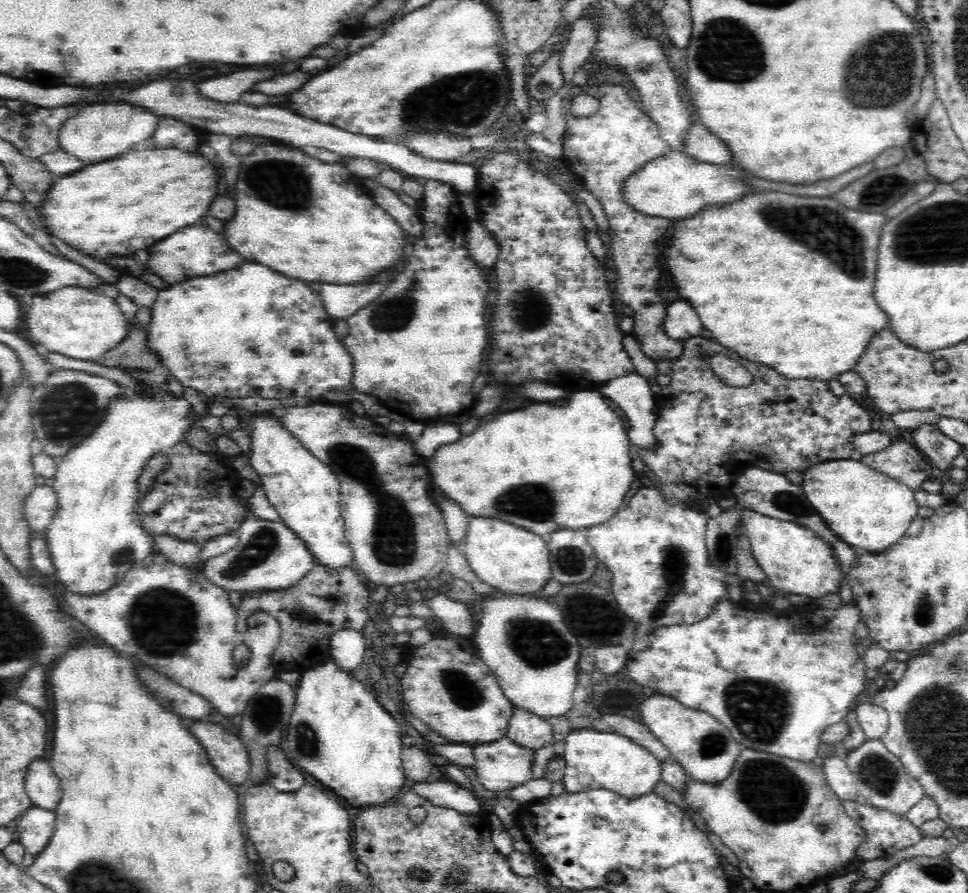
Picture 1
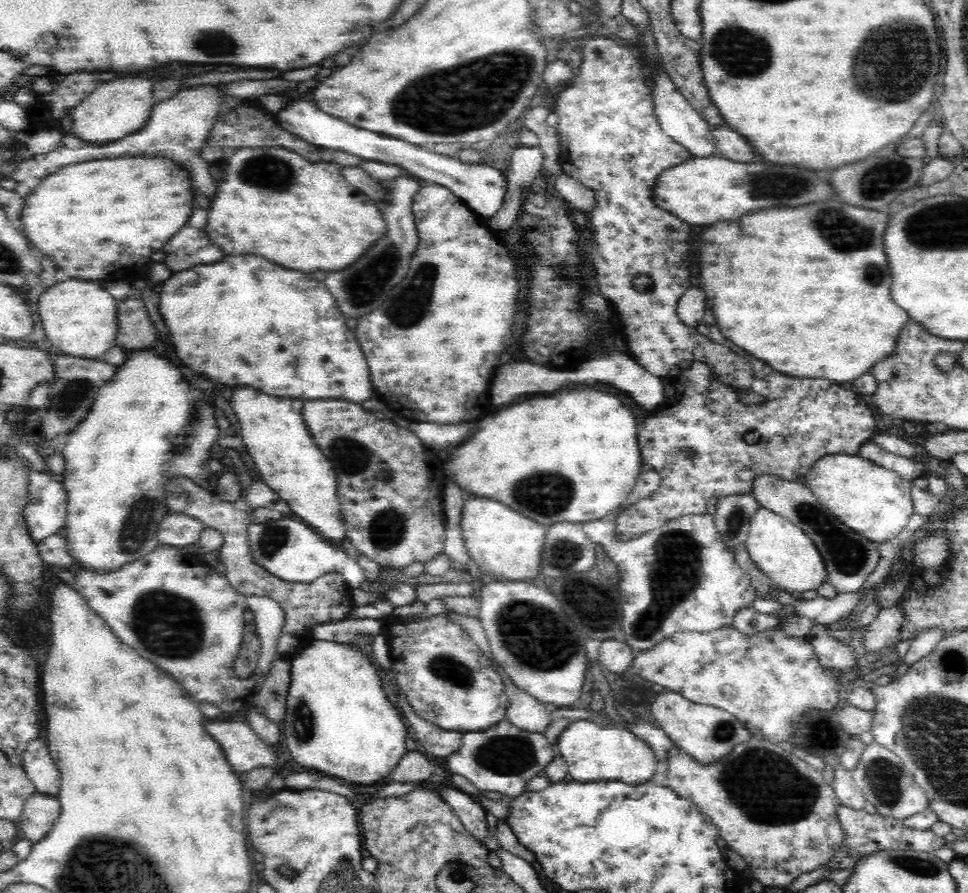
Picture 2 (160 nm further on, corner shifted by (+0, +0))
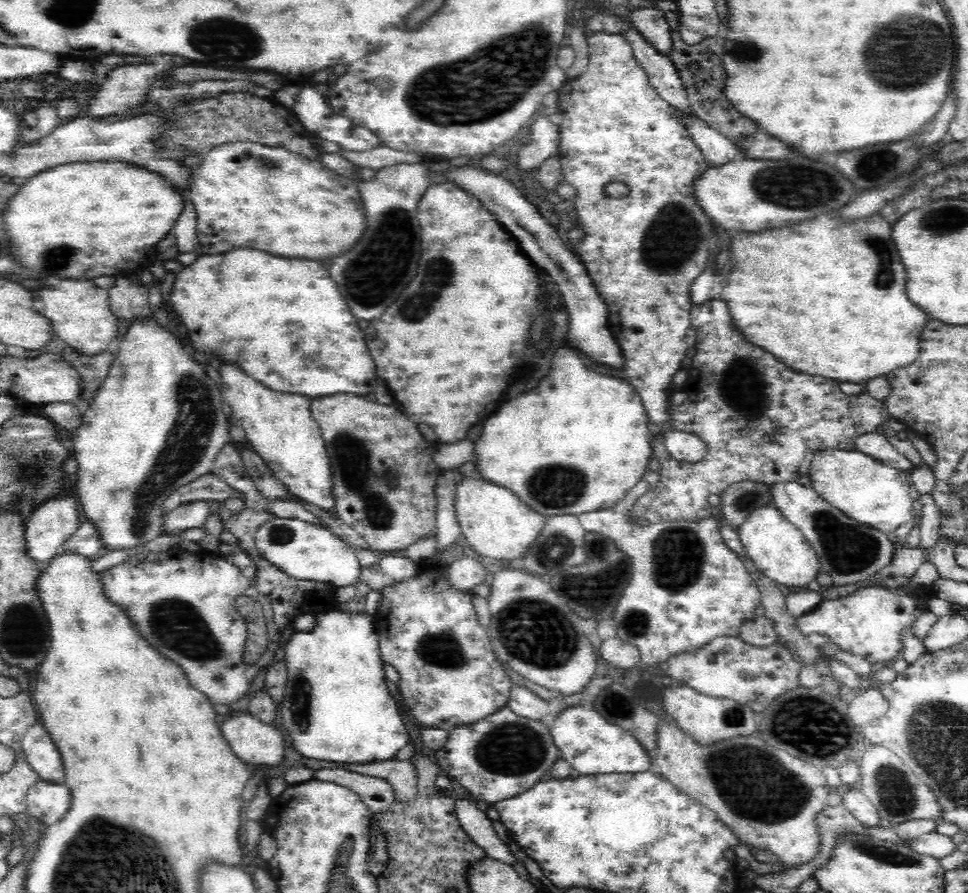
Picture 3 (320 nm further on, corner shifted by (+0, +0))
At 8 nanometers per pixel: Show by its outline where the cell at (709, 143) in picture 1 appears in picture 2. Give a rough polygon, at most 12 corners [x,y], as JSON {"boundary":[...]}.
{"boundary":[[711,127],[716,155],[754,163],[750,141],[730,127]]}

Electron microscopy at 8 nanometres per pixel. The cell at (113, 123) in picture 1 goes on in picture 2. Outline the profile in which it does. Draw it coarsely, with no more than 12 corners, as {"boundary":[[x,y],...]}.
{"boundary":[[155,77],[103,82],[68,133],[107,143],[142,128]]}

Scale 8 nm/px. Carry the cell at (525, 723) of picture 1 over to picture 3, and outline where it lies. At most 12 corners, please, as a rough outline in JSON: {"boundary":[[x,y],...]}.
{"boundary":[[518,685],[507,706],[519,717],[540,721],[549,712],[546,700]]}

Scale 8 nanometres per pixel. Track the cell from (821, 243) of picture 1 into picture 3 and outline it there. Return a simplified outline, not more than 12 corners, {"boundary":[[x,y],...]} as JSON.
{"boundary":[[880,214],[730,232],[722,298],[786,366],[860,383],[930,318]]}

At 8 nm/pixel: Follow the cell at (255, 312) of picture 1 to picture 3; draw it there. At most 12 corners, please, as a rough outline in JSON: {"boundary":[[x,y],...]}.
{"boundary":[[202,254],[169,301],[194,352],[278,392],[368,394],[322,262]]}

